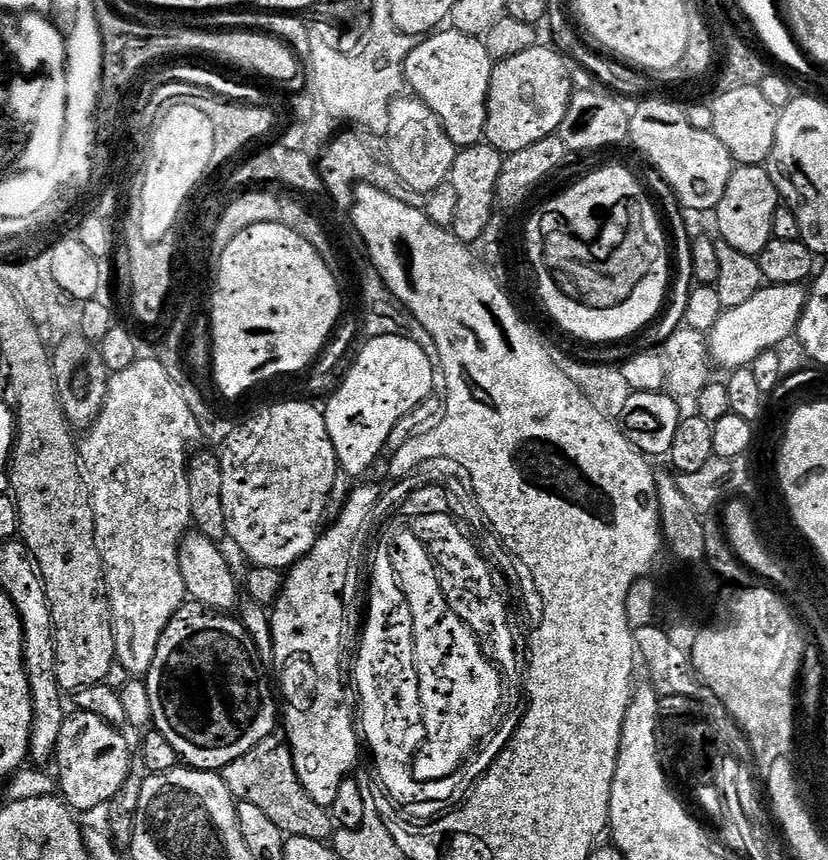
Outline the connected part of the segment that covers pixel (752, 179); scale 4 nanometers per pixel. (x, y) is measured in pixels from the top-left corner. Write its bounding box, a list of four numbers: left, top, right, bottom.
[714,166,778,258]

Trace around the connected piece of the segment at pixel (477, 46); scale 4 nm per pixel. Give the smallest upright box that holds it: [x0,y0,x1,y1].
[404,31,494,149]

